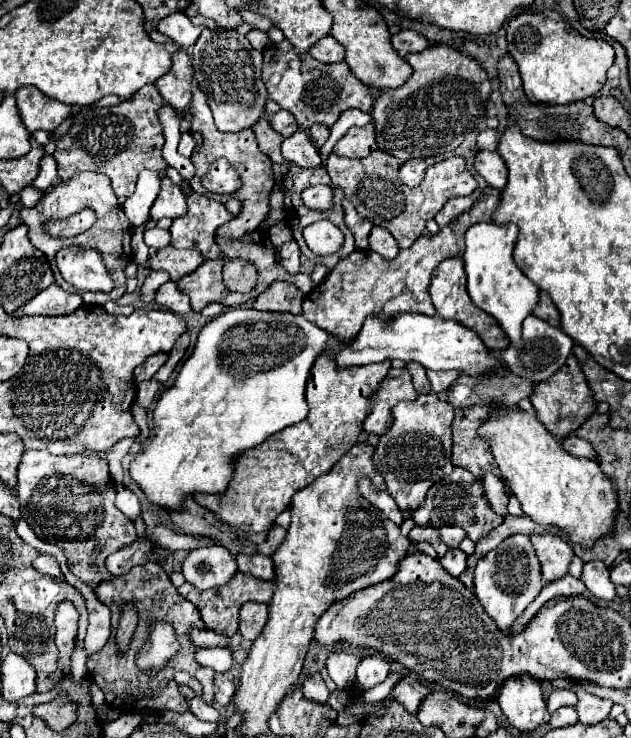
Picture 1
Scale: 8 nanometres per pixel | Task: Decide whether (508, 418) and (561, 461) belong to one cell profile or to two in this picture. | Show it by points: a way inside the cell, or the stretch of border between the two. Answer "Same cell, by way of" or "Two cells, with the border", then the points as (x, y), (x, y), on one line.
Same cell, by way of (532, 445)

